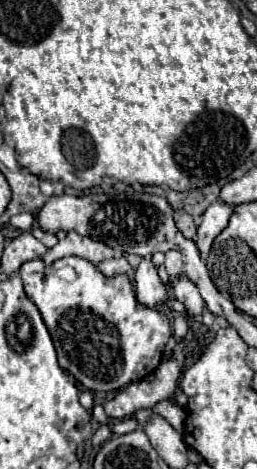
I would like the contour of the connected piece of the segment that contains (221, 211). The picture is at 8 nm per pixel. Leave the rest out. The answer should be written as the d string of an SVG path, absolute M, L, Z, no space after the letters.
M224 202L210 204L208 210L202 214L200 224L198 224L198 238L196 238L202 260L208 258L210 246L212 246L214 238L226 228L226 224L230 220L230 214L232 214L232 208Z

